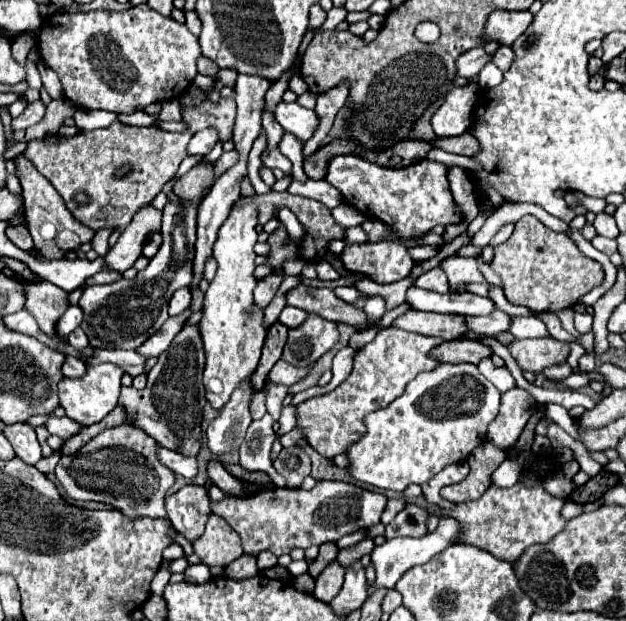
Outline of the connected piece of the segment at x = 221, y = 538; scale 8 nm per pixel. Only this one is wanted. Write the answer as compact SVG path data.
M209 515L205 533L193 543L193 553L209 567L227 567L243 555L239 535L219 515Z

